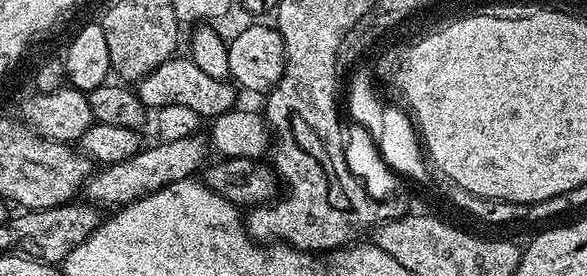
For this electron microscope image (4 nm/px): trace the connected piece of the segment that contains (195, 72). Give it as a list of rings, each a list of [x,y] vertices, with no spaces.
[[[187,55],[170,57],[168,61],[161,63],[161,67],[149,71],[149,75],[137,82],[137,94],[148,110],[154,111],[177,103],[180,107],[197,111],[201,119],[214,119],[217,115],[236,108],[235,93],[237,94],[236,86],[230,80],[213,79],[213,75],[205,75],[205,71],[201,71],[201,67],[197,67],[197,63],[193,63]]]

